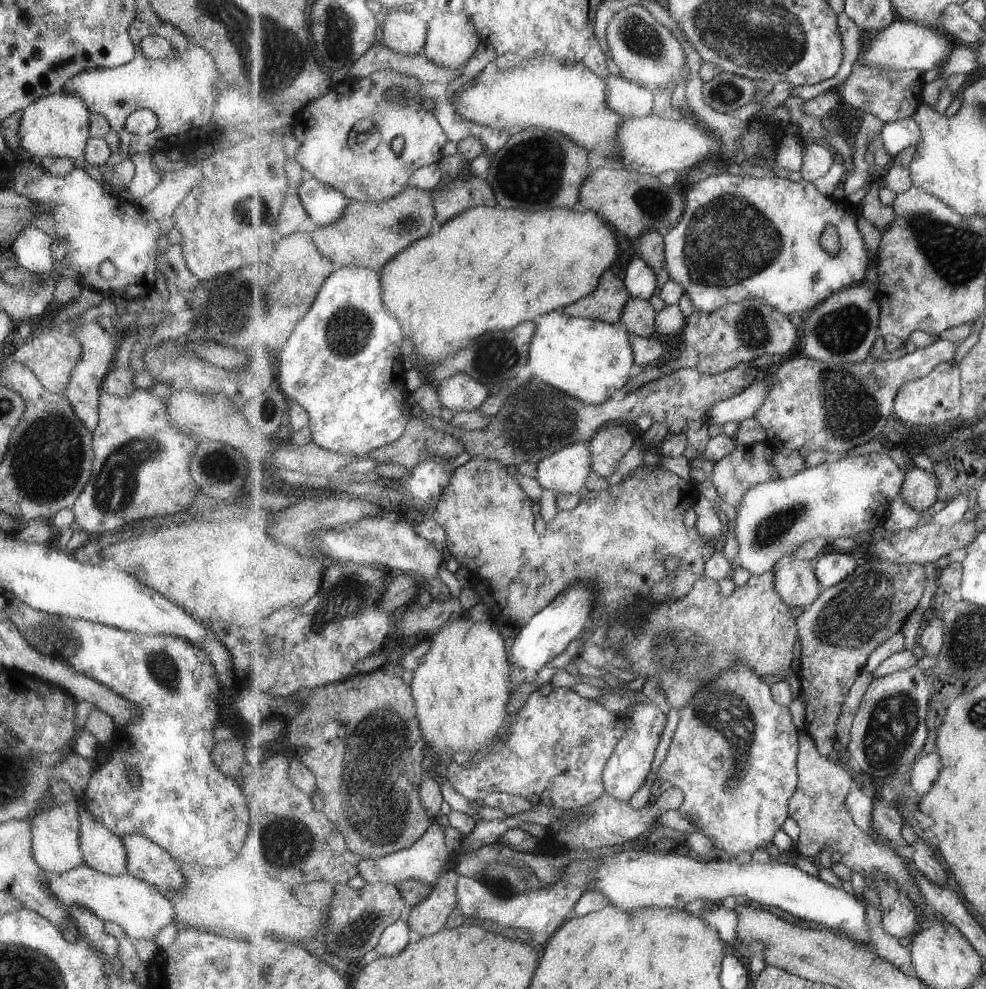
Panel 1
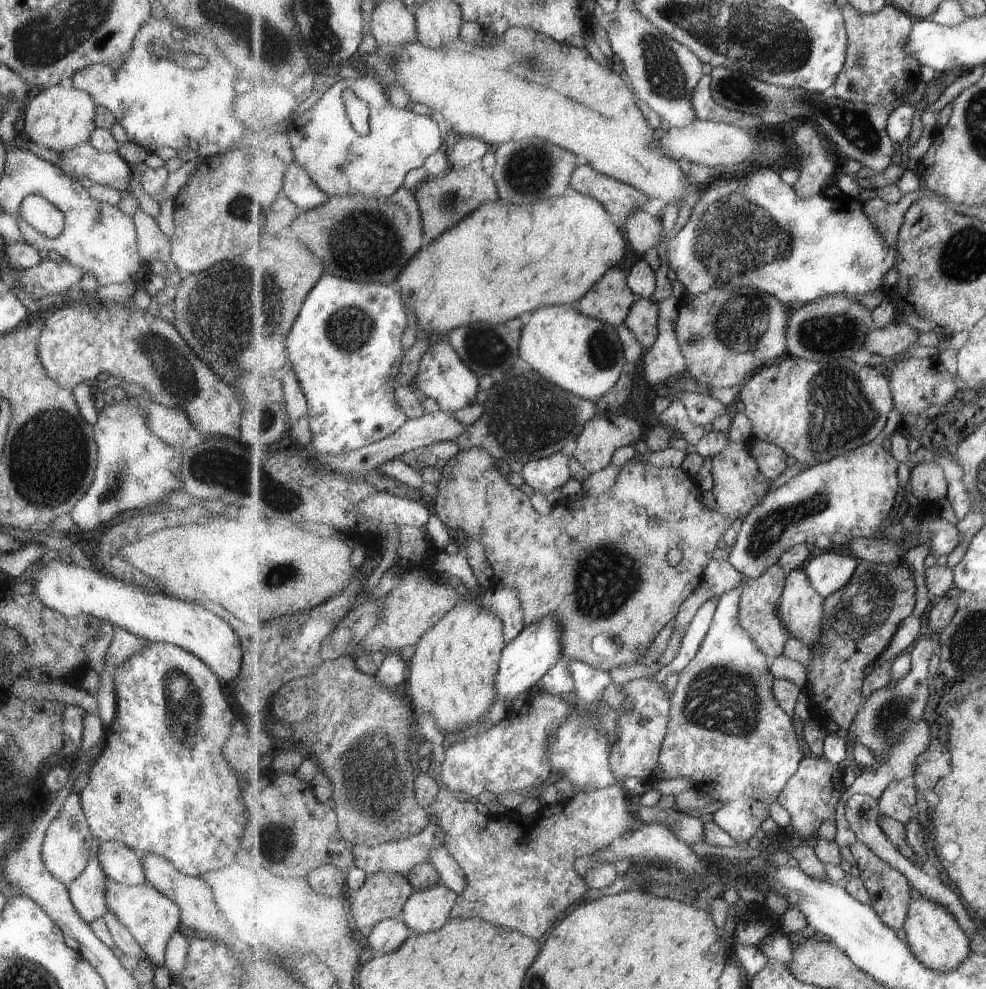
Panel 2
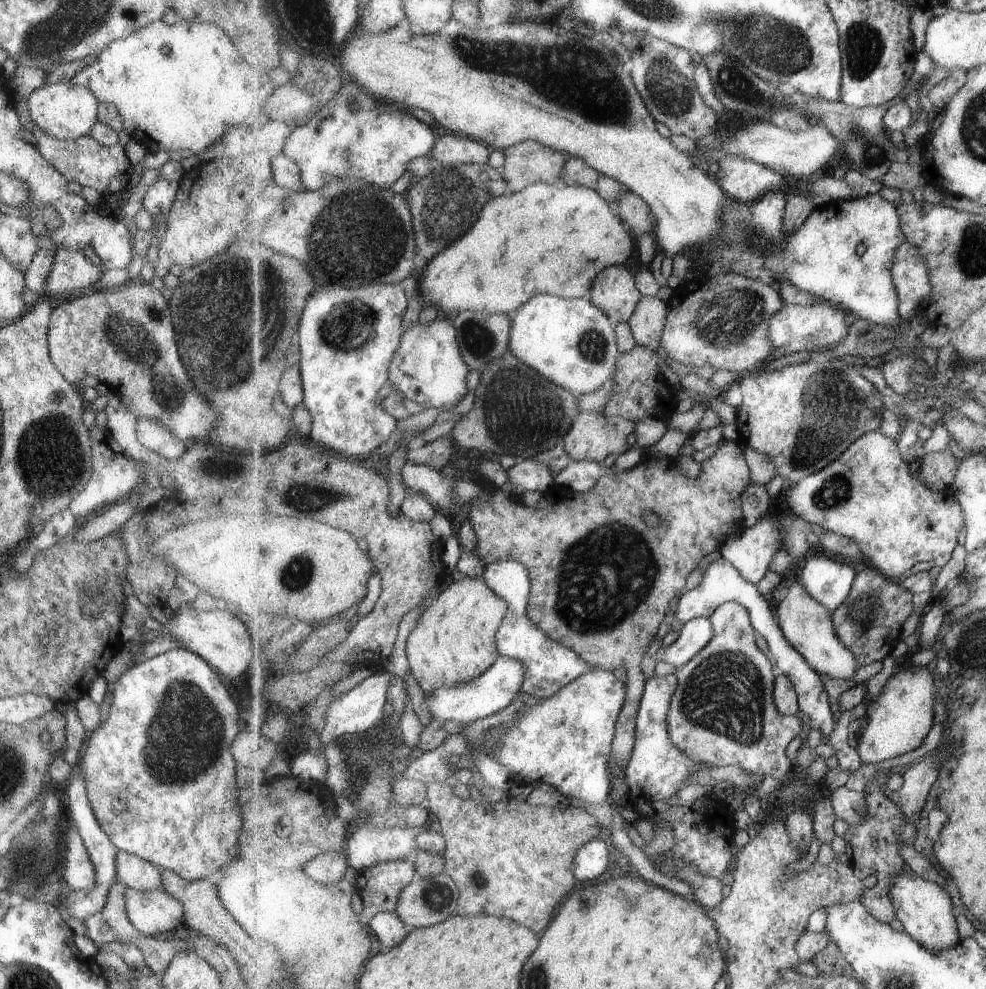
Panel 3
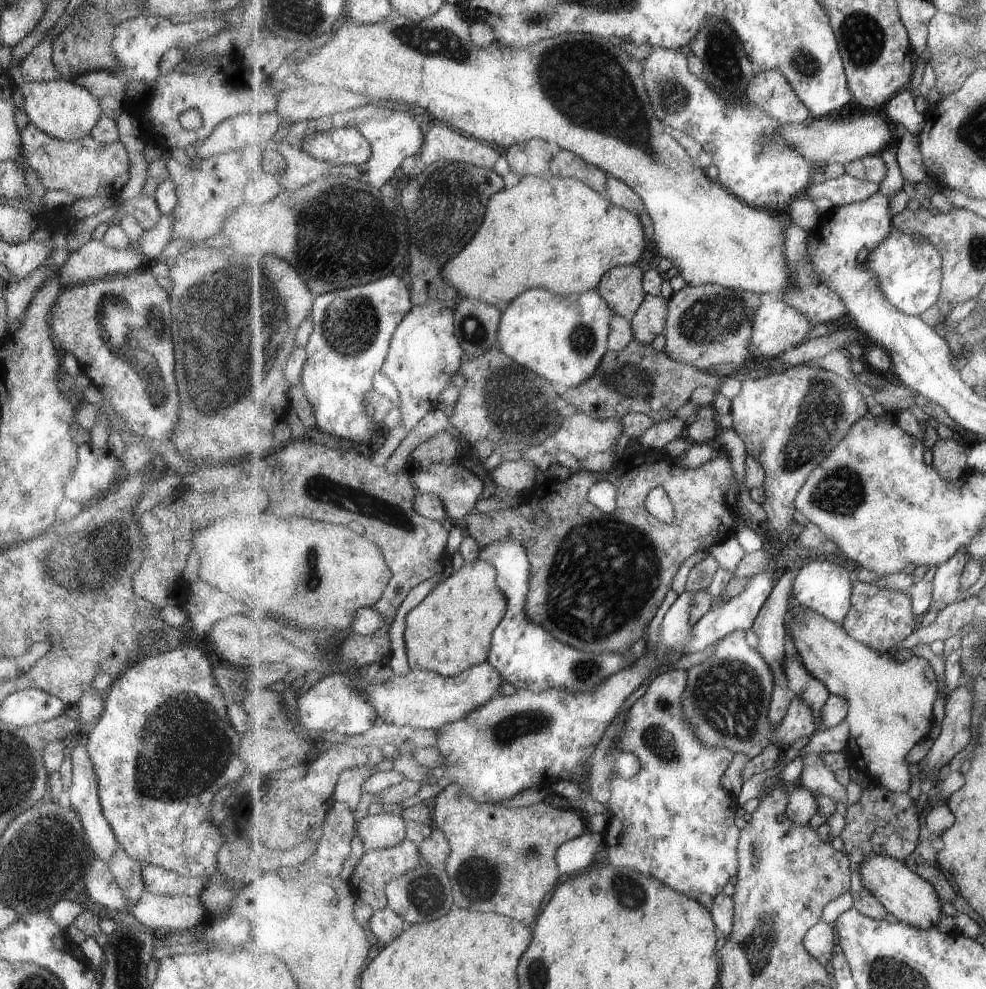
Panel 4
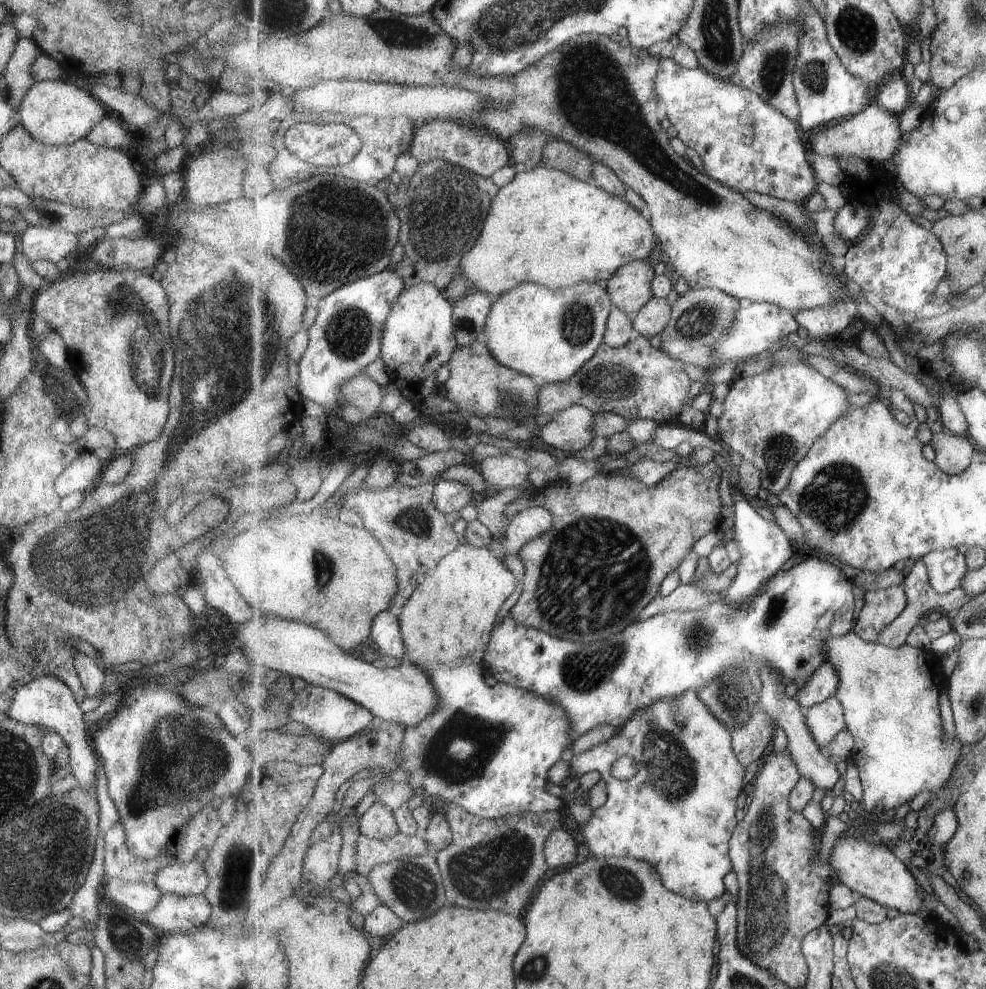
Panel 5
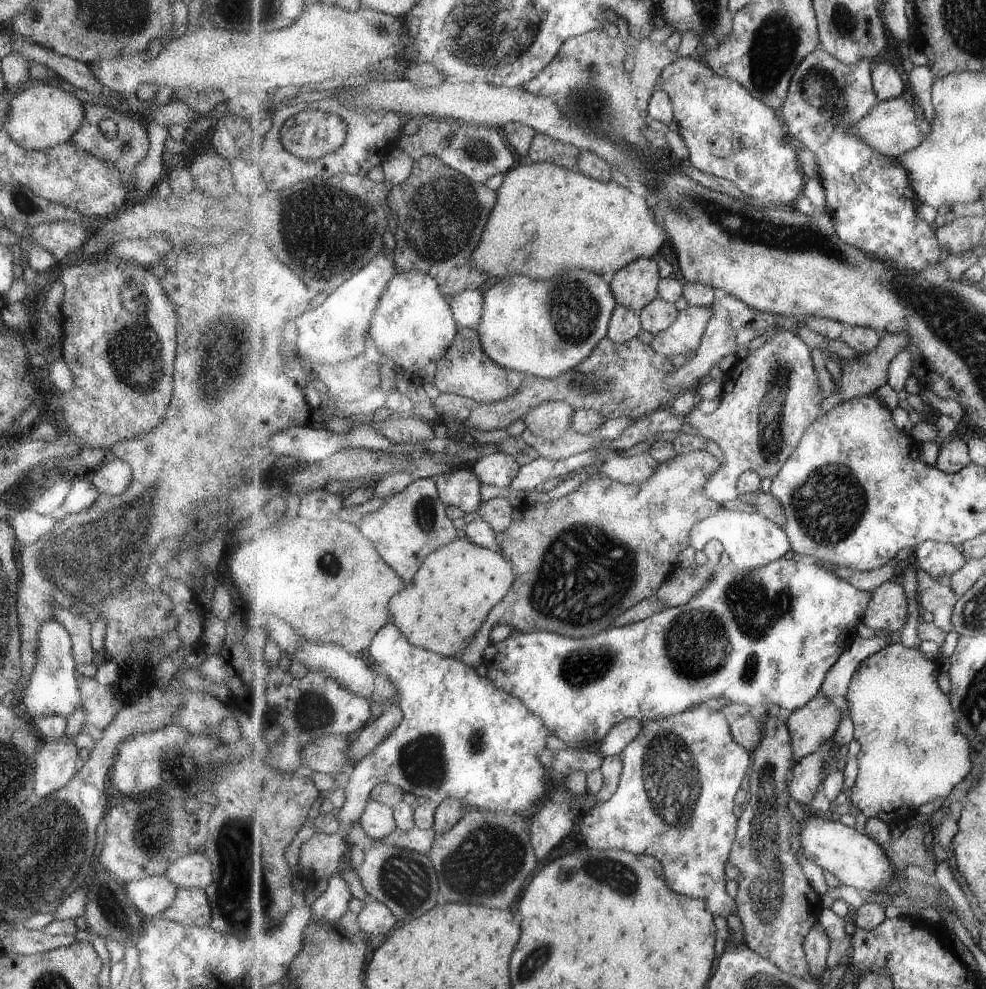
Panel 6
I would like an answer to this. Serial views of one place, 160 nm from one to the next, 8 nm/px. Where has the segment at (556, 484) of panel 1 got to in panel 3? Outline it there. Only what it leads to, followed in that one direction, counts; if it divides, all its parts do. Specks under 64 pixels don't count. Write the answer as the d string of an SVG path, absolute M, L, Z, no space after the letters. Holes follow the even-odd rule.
M536 458L519 459L508 470L508 473L510 482L517 484L519 496L527 490L535 490L535 492L539 490L539 492L547 494L555 486L555 478L553 478L549 466L543 462L538 462Z

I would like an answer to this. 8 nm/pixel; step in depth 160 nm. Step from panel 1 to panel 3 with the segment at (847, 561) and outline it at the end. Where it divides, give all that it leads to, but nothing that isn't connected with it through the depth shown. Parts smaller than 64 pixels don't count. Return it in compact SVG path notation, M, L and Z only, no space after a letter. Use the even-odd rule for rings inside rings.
M813 555L804 562L796 572L796 578L801 581L805 588L821 604L824 604L831 612L838 609L851 592L854 581L856 580L857 570L845 562L833 560L833 558L824 555Z

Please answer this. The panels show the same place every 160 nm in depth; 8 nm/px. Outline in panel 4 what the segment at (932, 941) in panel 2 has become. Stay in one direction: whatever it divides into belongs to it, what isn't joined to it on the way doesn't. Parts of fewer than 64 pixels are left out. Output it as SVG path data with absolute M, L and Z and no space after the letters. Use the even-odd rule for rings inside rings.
M872 854L862 864L865 886L883 903L888 912L900 922L918 929L935 929L943 918L943 900L931 881L909 870L903 861L887 855Z

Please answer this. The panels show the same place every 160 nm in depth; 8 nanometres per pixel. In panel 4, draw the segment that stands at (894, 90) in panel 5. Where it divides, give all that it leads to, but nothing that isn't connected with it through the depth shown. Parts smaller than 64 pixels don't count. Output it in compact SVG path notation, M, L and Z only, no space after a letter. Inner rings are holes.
M909 89L897 93L884 107L885 117L893 125L904 126L907 131L919 135L925 128L925 113L919 112L915 106L915 95Z

